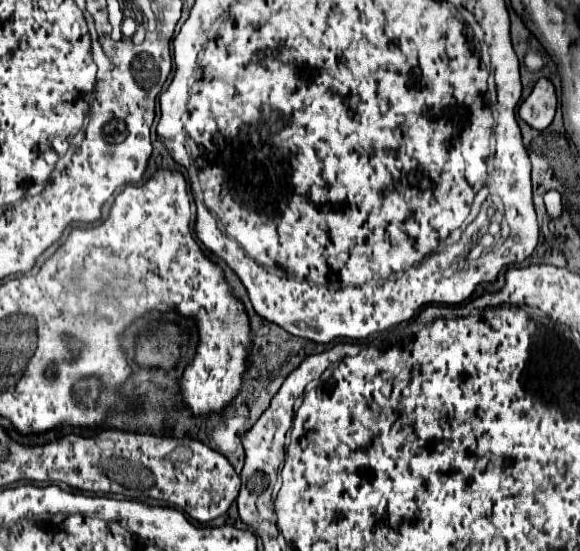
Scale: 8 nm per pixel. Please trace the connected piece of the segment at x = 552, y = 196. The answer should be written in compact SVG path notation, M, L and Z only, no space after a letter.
M548 190L546 196L544 196L544 202L546 202L546 210L552 218L558 218L560 212L562 212L562 200L560 200L560 194L556 190Z

